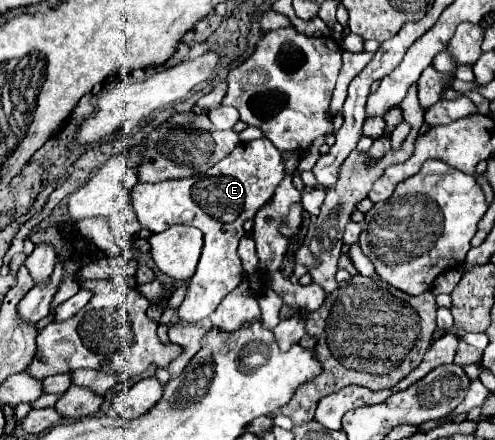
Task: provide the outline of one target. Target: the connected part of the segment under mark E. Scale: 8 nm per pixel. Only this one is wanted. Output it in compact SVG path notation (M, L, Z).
M269 138L239 144L231 154L219 160L207 172L181 180L165 180L157 184L137 184L131 200L137 220L149 232L163 232L173 224L189 224L203 232L204 245L195 276L189 280L189 292L179 306L179 318L197 322L209 316L219 302L237 288L245 276L237 256L237 244L243 238L243 222L251 220L265 206L275 188L285 178L285 160Z

